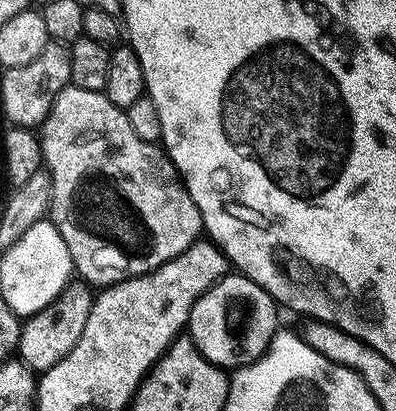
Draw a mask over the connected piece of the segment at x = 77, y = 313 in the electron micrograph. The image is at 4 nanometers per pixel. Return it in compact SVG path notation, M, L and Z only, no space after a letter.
M78 284L68 285L48 309L41 311L22 326L17 353L28 367L35 370L36 374L42 375L57 363L61 363L77 347L78 340L85 332L85 325L95 305L96 294L86 284Z

